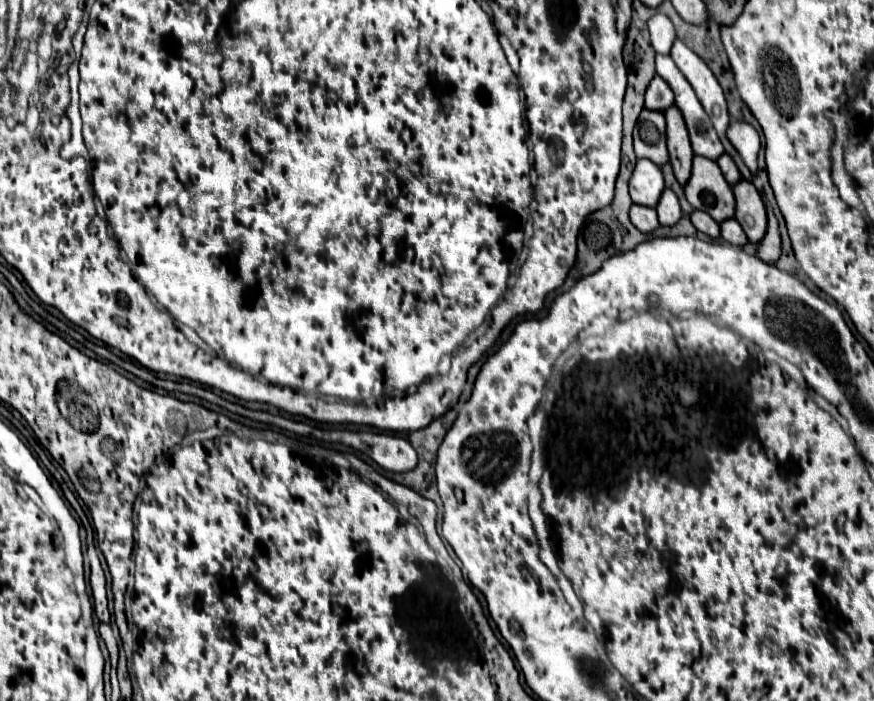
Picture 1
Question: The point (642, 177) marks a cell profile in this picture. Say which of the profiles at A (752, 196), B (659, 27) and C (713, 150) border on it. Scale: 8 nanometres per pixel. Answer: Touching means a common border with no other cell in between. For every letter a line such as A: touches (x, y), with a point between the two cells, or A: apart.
A: apart
B: apart
C: apart

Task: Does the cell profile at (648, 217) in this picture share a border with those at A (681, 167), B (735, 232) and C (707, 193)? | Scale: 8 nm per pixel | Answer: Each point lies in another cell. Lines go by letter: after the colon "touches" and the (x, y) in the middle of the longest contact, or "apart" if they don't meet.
A: apart
B: apart
C: apart

